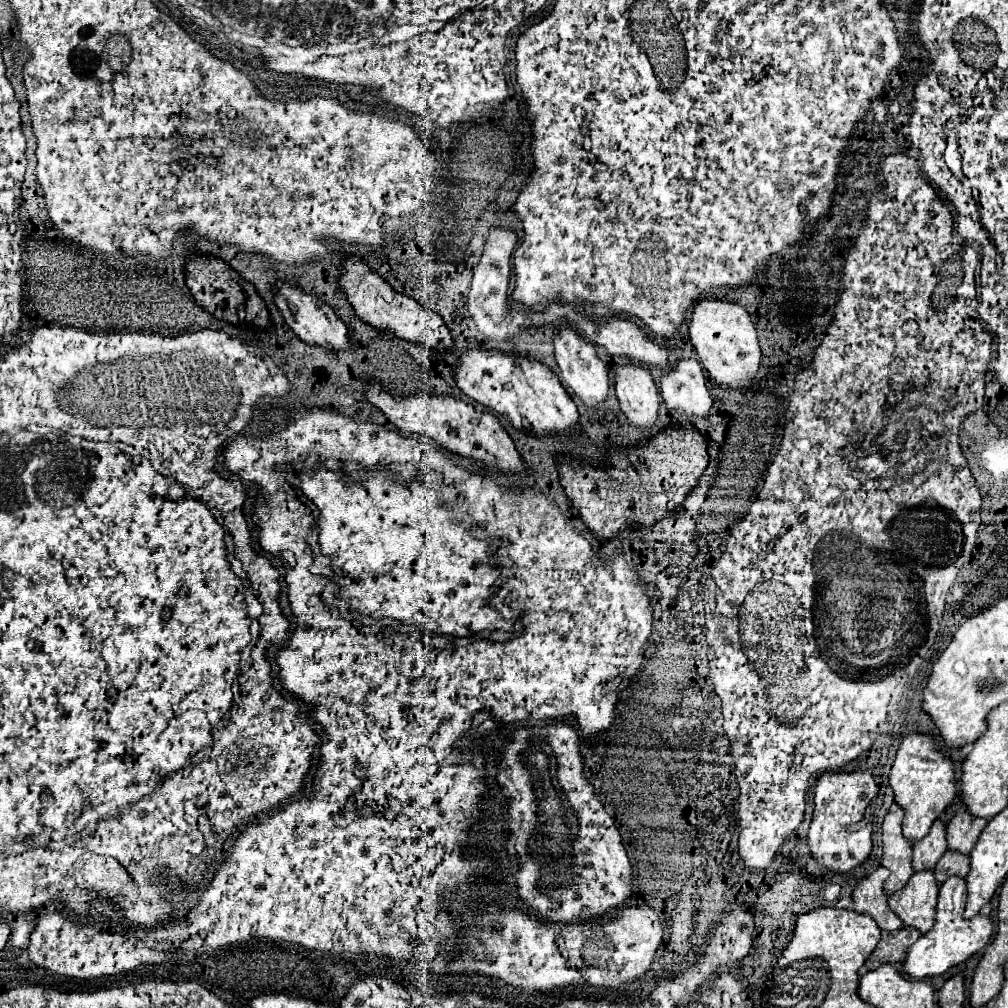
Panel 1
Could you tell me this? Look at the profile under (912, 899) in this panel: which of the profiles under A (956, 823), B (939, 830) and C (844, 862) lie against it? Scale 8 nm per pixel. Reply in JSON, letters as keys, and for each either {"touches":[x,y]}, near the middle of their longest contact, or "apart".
{"A":"apart","B":{"touches":[924,870]},"C":"apart"}

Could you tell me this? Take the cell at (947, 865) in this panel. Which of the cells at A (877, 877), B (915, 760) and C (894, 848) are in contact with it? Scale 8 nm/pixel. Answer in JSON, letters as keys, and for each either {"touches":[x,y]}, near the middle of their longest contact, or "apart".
{"A":"apart","B":"apart","C":"apart"}

